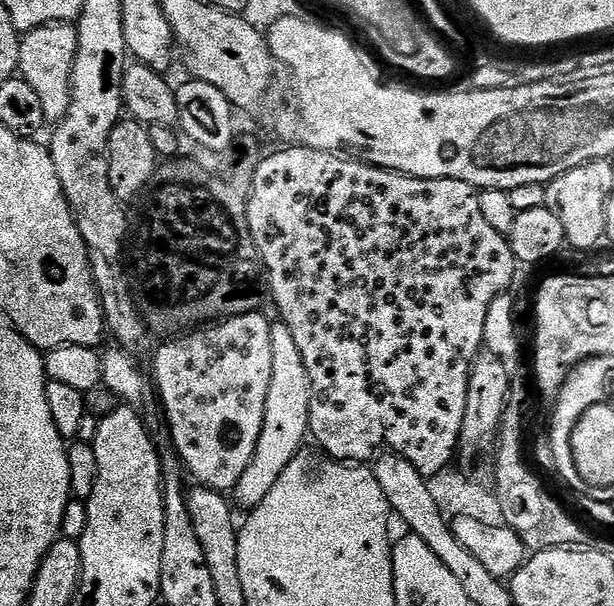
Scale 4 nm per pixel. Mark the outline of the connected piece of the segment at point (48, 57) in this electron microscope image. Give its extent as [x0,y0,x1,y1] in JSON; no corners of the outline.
[18,22,76,123]

